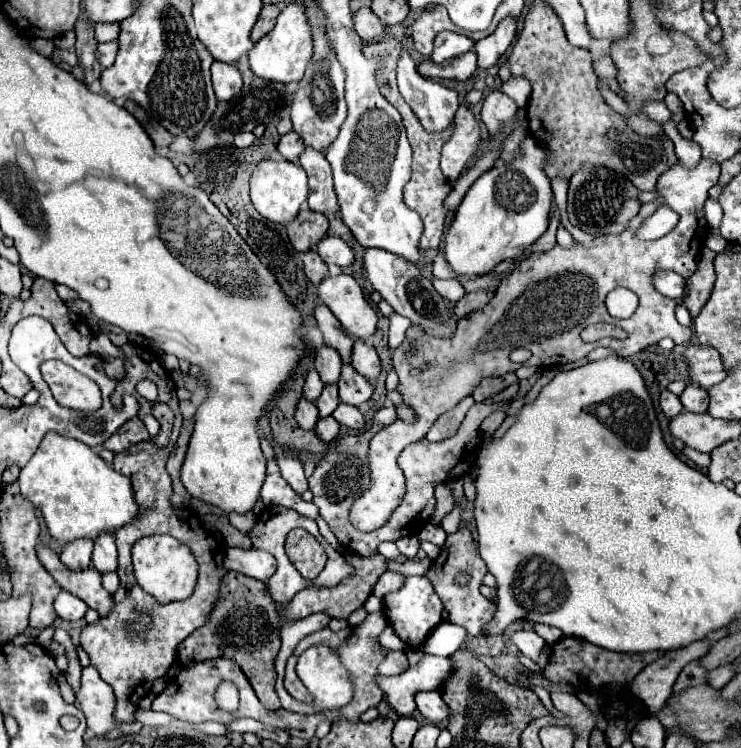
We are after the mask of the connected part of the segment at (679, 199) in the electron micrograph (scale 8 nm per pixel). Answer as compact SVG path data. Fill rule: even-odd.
M701 159L701 163L693 169L685 169L679 163L673 165L667 173L663 173L657 181L657 193L659 199L655 203L645 203L641 205L641 211L637 217L631 219L629 227L621 233L621 235L599 235L595 239L595 245L591 249L583 249L581 245L575 243L575 247L571 249L563 249L559 245L555 245L551 251L547 253L531 253L529 259L521 261L507 277L501 279L493 299L479 311L469 313L467 317L459 319L457 323L457 333L453 339L445 341L445 339L435 339L429 335L423 335L421 339L405 339L395 351L393 351L393 369L399 375L399 387L397 391L403 397L403 403L407 407L411 407L415 411L415 421L407 423L403 419L393 421L391 425L383 427L373 439L371 439L371 449L369 449L369 465L371 465L371 485L369 489L363 491L363 495L353 503L351 507L351 523L361 529L361 531L375 531L382 527L392 515L393 511L401 503L405 494L405 476L399 468L397 459L403 449L409 443L415 443L419 439L425 437L425 433L431 429L431 425L437 421L437 417L449 409L453 409L463 397L471 395L473 389L479 385L479 381L483 377L501 377L509 371L517 371L519 365L509 361L509 353L517 347L525 347L529 349L533 355L525 365L537 365L537 367L553 367L553 365L563 365L563 363L571 363L571 361L579 361L583 359L587 353L591 353L597 347L609 347L613 349L617 355L621 357L629 357L653 343L659 343L663 337L671 337L675 341L675 345L687 345L691 341L691 329L681 327L675 319L675 301L667 299L663 295L659 295L659 291L653 285L653 273L659 270L671 270L685 279L697 271L697 259L699 259L699 247L705 243L706 231L709 230L705 215L703 215L703 203L707 199L707 191L717 183L719 179L719 165ZM659 203L667 203L677 215L679 215L679 223L675 225L675 229L671 233L667 233L665 237L657 239L657 241L641 241L637 239L637 229L641 227L641 223L651 217L655 213L655 209L659 207ZM615 287L629 287L637 297L639 297L639 307L637 311L629 317L629 319L615 319L617 327L623 327L629 337L625 341L619 339L601 339L597 343L583 343L579 333L591 325L591 323L613 323L611 315L605 309L605 295L615 289ZM409 347L415 347L417 353L411 357L405 357L405 351Z

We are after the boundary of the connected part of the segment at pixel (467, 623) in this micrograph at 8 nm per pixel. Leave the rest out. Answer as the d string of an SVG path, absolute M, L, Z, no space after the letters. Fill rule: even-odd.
M459 529L457 533L447 535L447 541L441 547L439 557L433 561L433 567L427 571L427 579L431 581L439 599L443 601L443 609L449 613L449 617L445 621L461 625L467 631L465 643L473 637L483 635L483 627L493 619L495 609L497 609L497 605L493 601L489 601L487 597L483 597L479 593L479 587L481 587L481 581L483 581L485 573L487 573L487 567L477 553L477 547L475 547L475 541L473 541L469 529ZM459 573L467 573L471 577L467 585L457 585L455 583L455 577Z

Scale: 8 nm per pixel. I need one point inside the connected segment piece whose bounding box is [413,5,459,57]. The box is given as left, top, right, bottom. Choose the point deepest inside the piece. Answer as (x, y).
(428, 25)

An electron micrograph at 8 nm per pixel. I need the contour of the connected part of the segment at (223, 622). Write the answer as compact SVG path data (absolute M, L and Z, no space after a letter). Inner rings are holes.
M229 571L223 577L221 595L209 621L179 645L179 663L189 667L203 659L229 657L243 669L259 701L271 711L281 709L279 697L275 693L275 655L279 651L279 621L281 619L277 613L277 605L273 603L267 587L261 581Z

